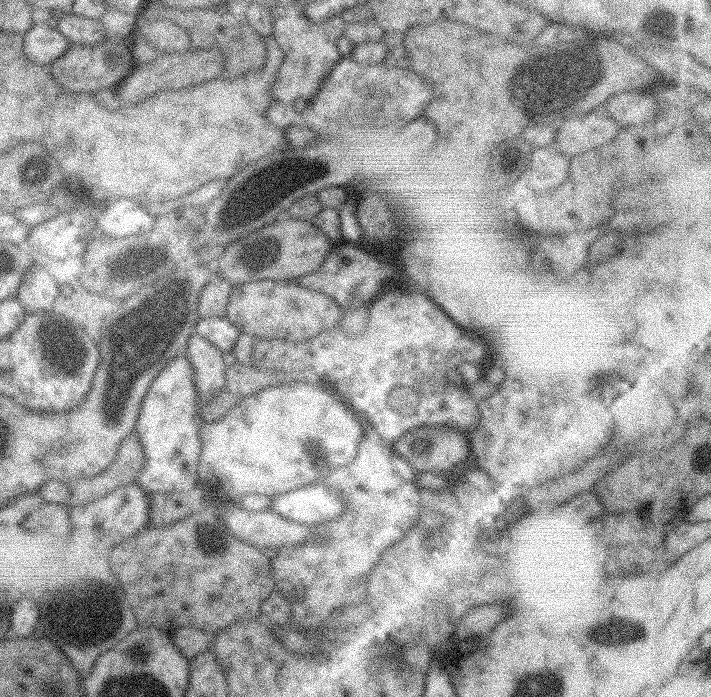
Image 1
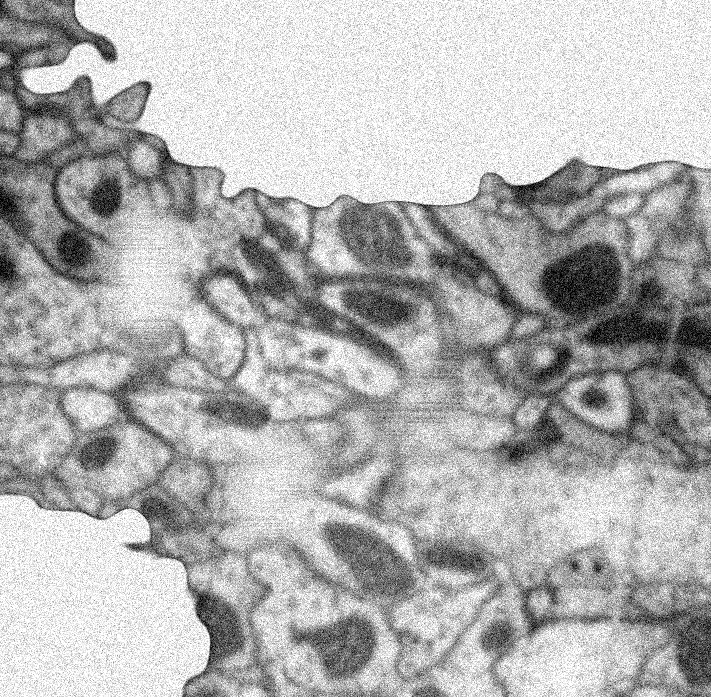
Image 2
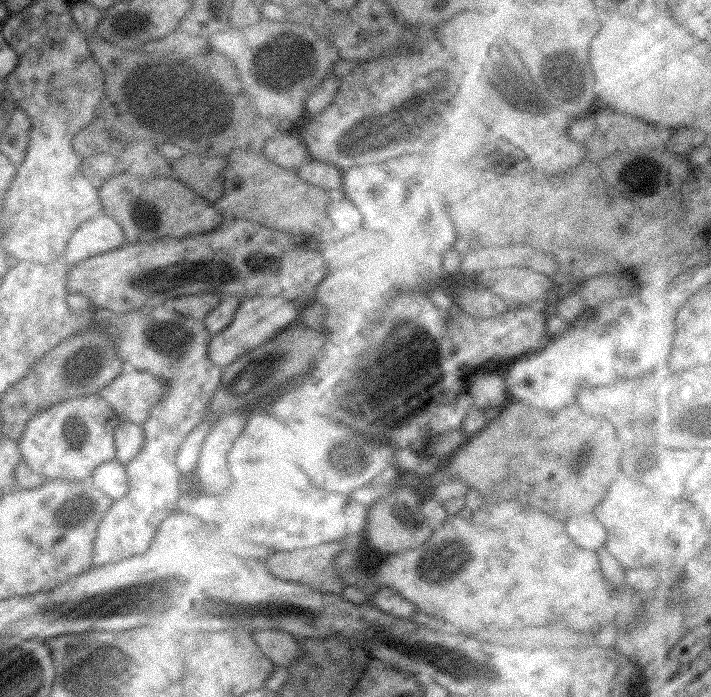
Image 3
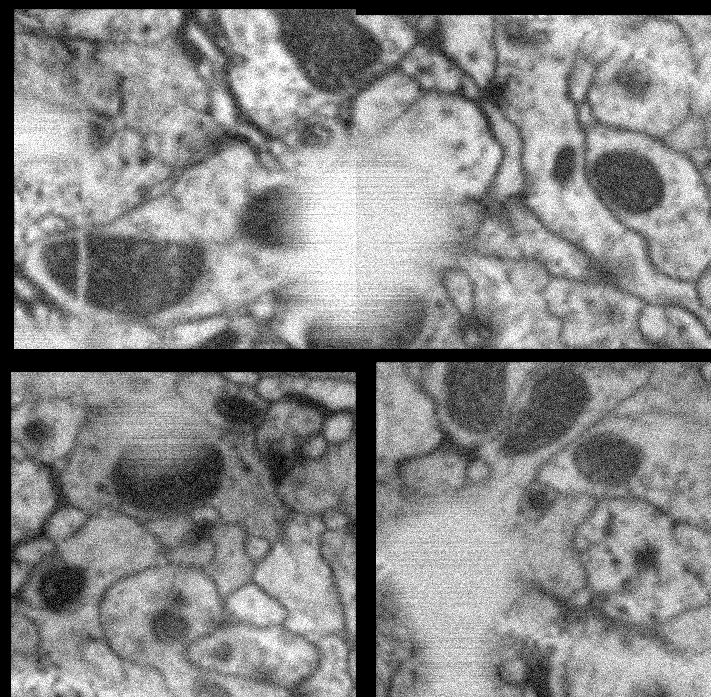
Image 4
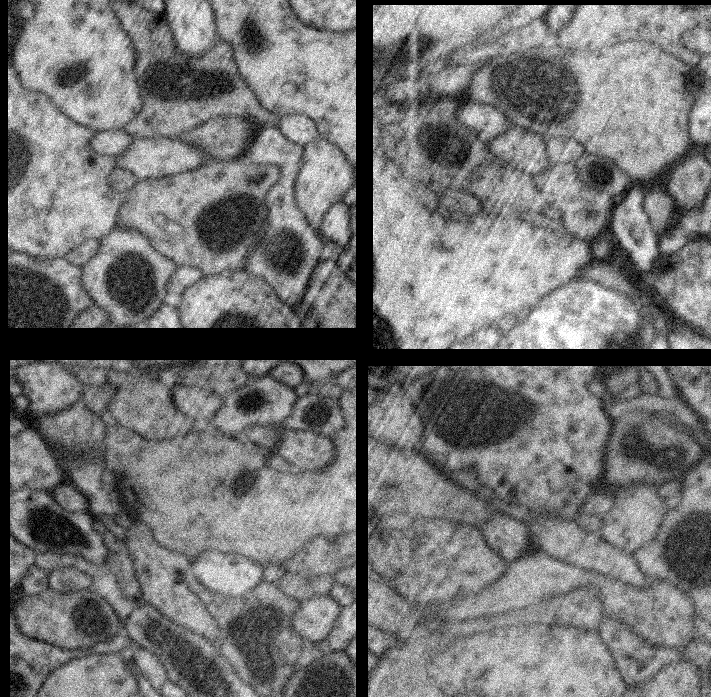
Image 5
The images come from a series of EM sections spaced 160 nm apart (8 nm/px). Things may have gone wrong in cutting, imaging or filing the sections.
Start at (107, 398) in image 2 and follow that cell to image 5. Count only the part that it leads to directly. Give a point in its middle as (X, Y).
(232, 575)

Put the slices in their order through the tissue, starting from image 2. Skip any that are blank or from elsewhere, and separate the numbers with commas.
2, 3, 4, 1, 5

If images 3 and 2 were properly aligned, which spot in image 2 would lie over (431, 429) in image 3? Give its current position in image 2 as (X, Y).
(448, 276)

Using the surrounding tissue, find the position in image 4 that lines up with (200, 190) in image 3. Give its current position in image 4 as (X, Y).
(144, 562)

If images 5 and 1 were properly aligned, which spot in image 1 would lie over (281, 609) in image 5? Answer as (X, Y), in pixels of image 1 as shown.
(94, 241)

